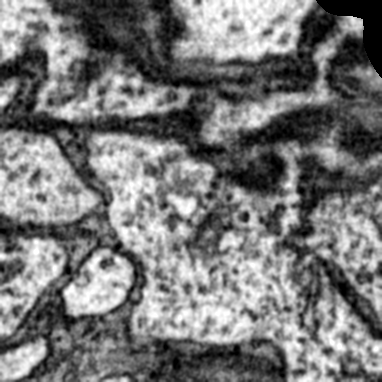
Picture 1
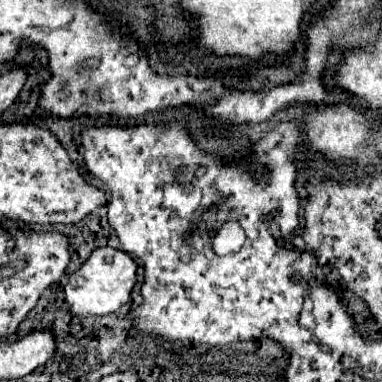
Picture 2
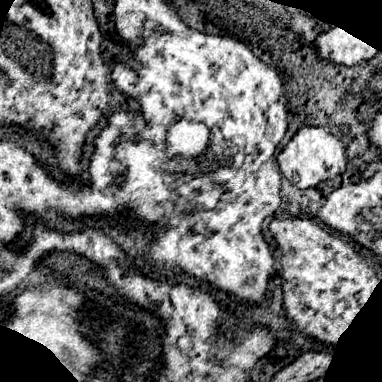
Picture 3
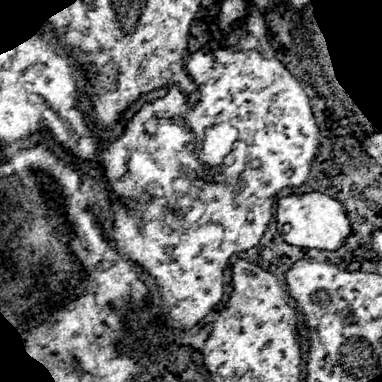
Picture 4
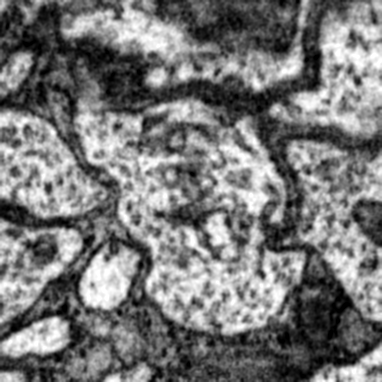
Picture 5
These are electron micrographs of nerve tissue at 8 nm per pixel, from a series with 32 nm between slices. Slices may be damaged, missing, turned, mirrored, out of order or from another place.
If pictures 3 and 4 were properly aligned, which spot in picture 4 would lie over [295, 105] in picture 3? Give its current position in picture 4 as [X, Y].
[326, 170]

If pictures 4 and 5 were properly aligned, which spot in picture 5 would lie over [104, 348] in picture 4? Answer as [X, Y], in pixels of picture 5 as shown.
[95, 37]

